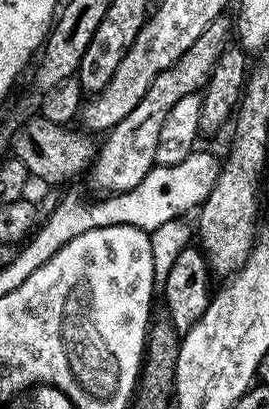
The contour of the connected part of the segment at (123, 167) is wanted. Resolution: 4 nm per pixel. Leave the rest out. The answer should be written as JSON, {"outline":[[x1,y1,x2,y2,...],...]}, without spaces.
{"outline":[[222,18,211,22,211,26,207,26,207,30,199,34,199,38,195,38,191,50,187,50,187,54,183,54,179,62,163,70,163,74,159,74,159,78,155,78,155,82,147,86,147,94,143,94,139,106,135,106,135,110,131,110,131,114,127,114,123,122,109,129,104,137,105,144,103,140,93,167,87,173,87,181,97,191,94,193,126,192,139,186,139,182,147,178,149,171,157,164,155,146,159,146,159,130,163,130,163,118,167,118,171,106,175,106,179,98,187,98,187,94,195,94,204,89,215,62,219,62,219,54,230,47,231,24,227,20]]}

